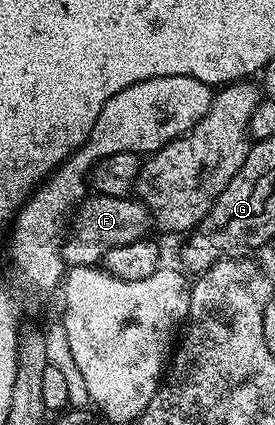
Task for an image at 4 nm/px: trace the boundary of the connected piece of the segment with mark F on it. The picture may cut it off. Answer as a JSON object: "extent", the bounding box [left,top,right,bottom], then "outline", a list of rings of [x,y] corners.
{"extent":[63,195,153,266],"outline":[[[91,195],[84,200],[83,204],[76,208],[73,214],[75,220],[75,234],[68,236],[63,242],[63,259],[68,266],[72,265],[93,265],[98,266],[104,255],[113,247],[125,247],[125,243],[137,243],[152,232],[153,222],[151,212],[147,210],[142,201],[131,197],[101,197]]]}

